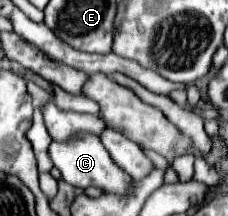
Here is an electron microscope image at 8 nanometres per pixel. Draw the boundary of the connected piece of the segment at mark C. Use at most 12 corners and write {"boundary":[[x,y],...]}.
{"boundary":[[96,134],[52,142],[62,178],[124,194],[132,178]]}

